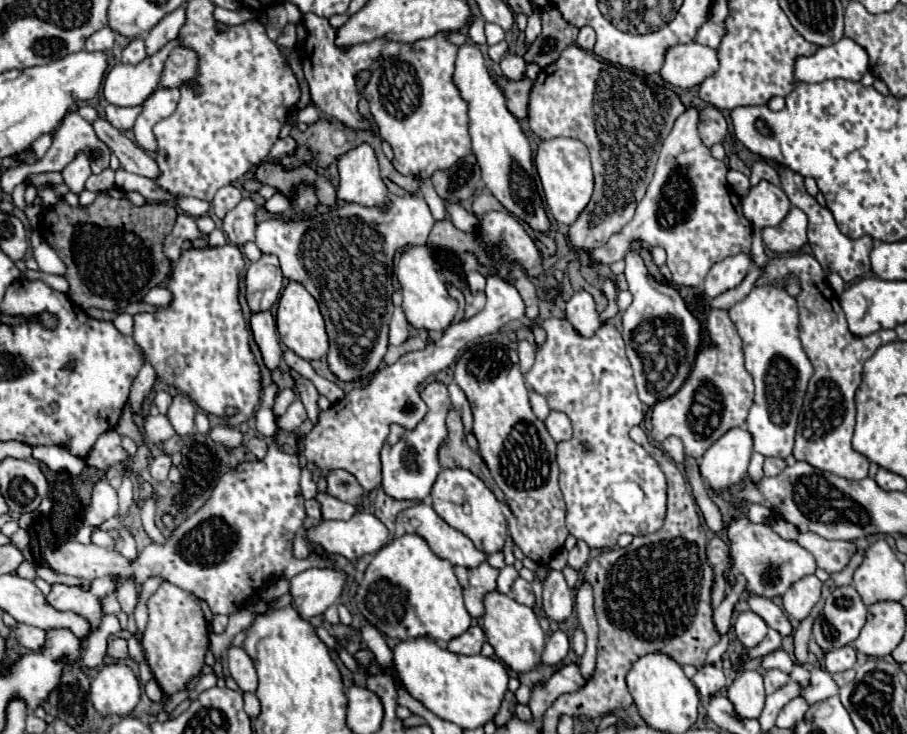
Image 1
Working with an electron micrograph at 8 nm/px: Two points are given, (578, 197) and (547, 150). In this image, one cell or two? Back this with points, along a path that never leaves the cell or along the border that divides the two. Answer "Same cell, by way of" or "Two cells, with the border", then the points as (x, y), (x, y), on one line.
Same cell, by way of (565, 173)

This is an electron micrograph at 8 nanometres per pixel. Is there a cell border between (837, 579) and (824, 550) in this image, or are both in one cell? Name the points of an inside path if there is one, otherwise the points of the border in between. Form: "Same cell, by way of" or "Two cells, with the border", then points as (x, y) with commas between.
Two cells, with the border (830, 574), (842, 571), (842, 569), (844, 569), (844, 567), (848, 565), (850, 559), (855, 555), (855, 552), (857, 552), (859, 548)

